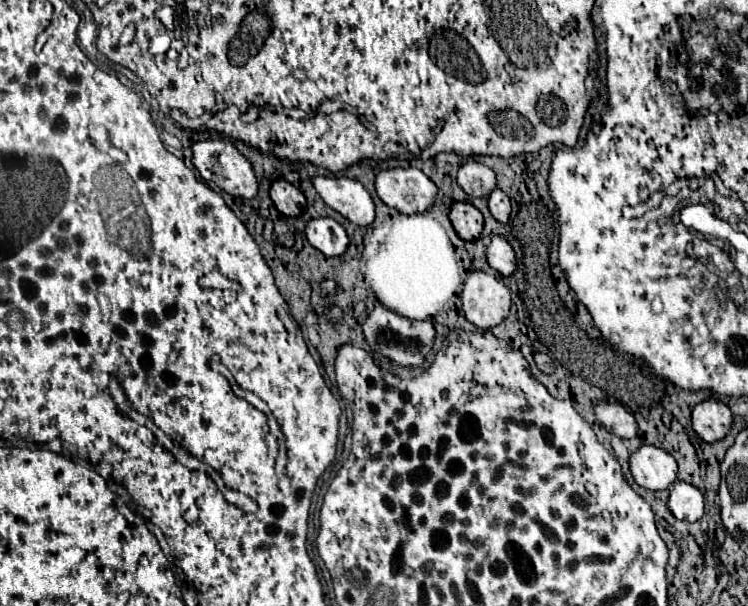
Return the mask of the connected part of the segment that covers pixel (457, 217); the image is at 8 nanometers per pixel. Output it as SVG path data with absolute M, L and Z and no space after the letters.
M455 203L455 205L451 205L449 217L451 217L451 223L453 223L457 235L463 241L475 241L475 239L481 237L483 215L471 203Z

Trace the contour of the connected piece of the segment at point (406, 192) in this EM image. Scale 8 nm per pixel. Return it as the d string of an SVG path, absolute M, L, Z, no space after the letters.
M387 169L377 173L379 199L405 215L425 213L437 201L437 185L421 169Z

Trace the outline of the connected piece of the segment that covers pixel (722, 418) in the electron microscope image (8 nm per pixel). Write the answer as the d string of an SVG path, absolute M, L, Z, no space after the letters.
M705 399L693 409L693 429L709 443L725 437L731 427L731 419L729 407L715 399Z

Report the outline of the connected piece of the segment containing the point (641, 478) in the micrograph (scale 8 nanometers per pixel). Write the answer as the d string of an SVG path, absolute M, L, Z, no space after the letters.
M641 445L631 453L629 465L635 483L645 489L663 491L677 481L677 461L659 447Z

